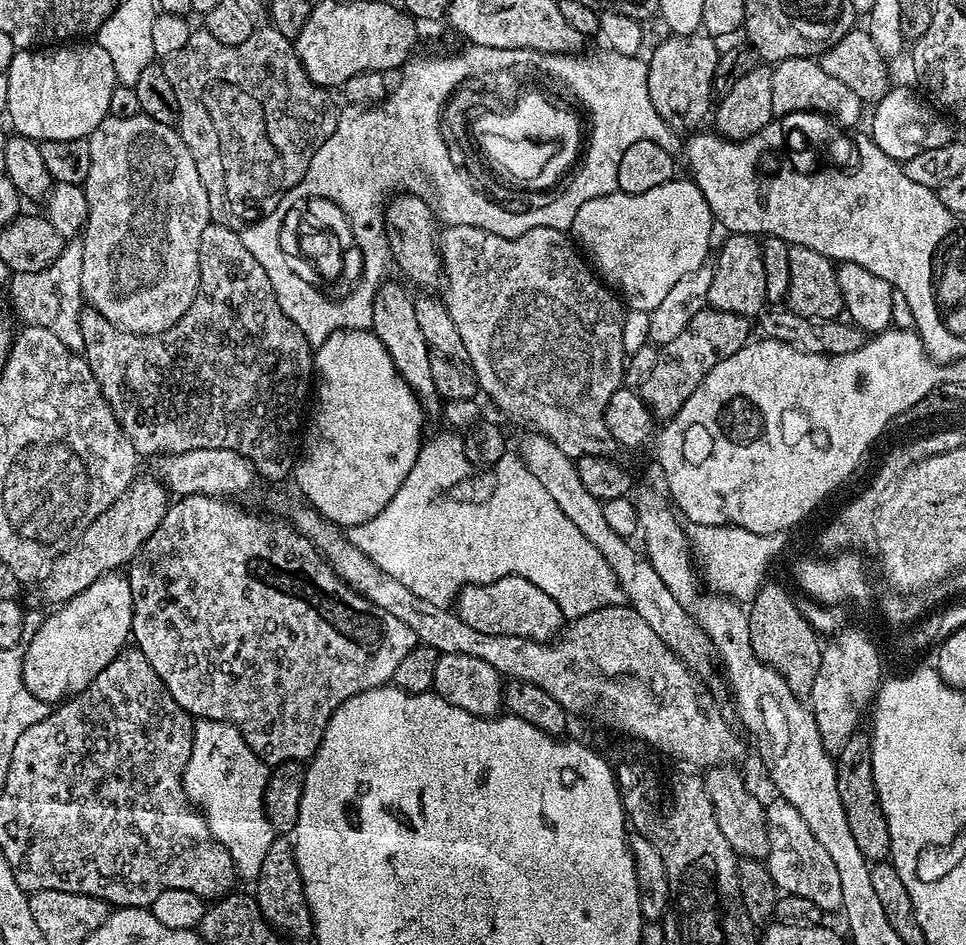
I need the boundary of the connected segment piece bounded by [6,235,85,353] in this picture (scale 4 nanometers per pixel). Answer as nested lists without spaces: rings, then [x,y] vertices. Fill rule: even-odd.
[[[81,235],[69,237],[61,256],[44,270],[36,273],[13,273],[7,290],[12,296],[13,313],[26,326],[42,326],[57,335],[66,348],[83,353],[85,342],[82,337],[80,314],[84,308],[81,294],[82,259],[84,240]]]

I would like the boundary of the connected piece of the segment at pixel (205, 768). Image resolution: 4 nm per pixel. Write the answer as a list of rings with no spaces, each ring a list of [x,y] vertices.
[[[217,720],[195,721],[192,730],[192,753],[184,771],[184,793],[202,813],[213,838],[232,856],[236,875],[241,881],[255,881],[258,870],[262,870],[262,862],[266,859],[266,850],[270,850],[270,842],[274,839],[264,809],[264,791],[269,771],[269,765],[260,761],[254,750],[250,750],[246,738],[242,738],[242,734],[232,724]]]

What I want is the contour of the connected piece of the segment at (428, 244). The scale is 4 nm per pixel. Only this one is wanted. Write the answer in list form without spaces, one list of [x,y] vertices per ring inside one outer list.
[[[412,190],[403,194],[396,194],[389,199],[384,209],[384,229],[388,235],[388,245],[392,250],[392,259],[395,267],[401,268],[420,290],[436,290],[444,280],[444,265],[440,258],[438,243],[437,217],[434,208]]]

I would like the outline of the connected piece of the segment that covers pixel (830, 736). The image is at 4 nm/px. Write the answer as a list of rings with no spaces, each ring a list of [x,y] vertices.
[[[845,626],[827,637],[820,653],[822,662],[818,666],[818,678],[814,678],[810,707],[814,722],[818,722],[818,734],[822,734],[822,746],[835,754],[846,746],[851,736],[857,735],[860,719],[863,716],[865,719],[876,699],[882,683],[881,649],[862,629]]]

